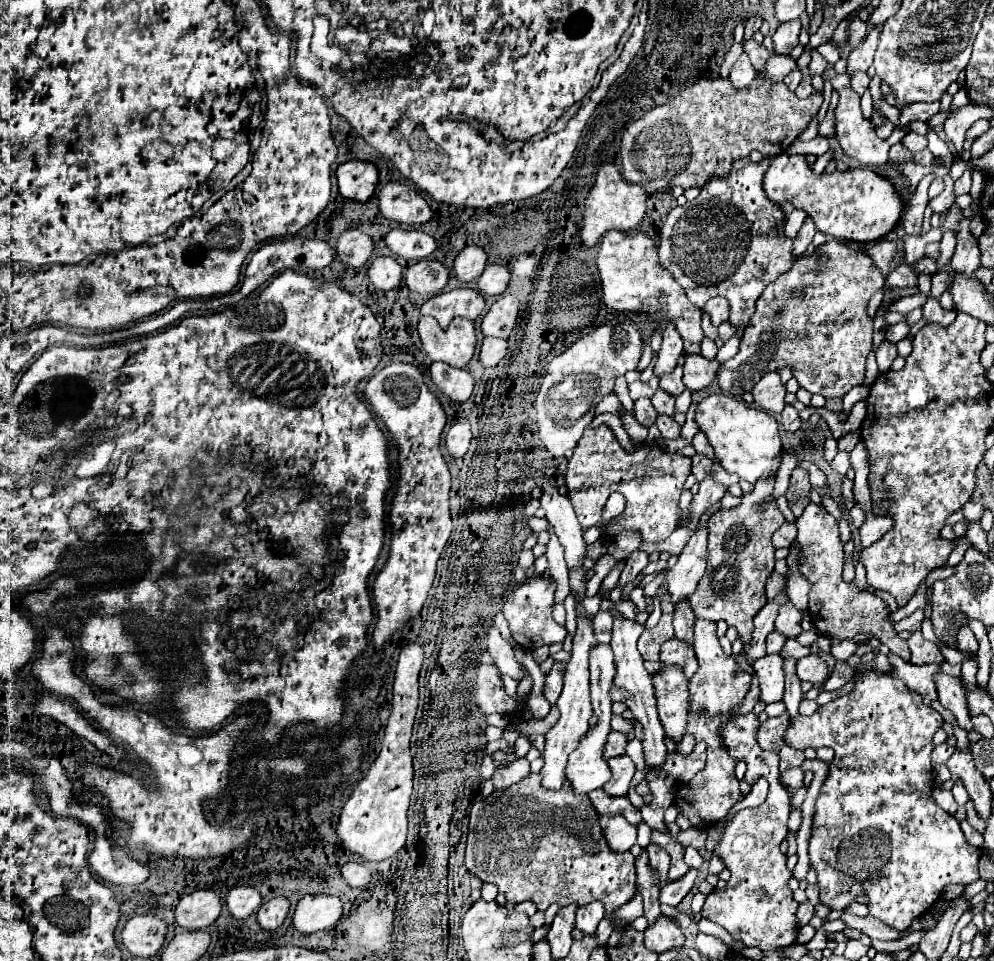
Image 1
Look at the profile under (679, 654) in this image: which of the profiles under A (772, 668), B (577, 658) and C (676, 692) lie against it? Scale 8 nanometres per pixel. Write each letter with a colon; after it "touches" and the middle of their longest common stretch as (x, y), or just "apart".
A: apart
B: apart
C: touches (679, 666)

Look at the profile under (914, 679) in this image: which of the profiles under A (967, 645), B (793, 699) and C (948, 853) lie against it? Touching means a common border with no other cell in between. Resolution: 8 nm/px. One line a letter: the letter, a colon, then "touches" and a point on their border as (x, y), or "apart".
A: apart
B: apart
C: touches (908, 688)

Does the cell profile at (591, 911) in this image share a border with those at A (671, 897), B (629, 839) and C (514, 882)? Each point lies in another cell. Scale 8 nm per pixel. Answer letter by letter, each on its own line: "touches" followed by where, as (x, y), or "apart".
A: apart
B: apart
C: touches (596, 900)

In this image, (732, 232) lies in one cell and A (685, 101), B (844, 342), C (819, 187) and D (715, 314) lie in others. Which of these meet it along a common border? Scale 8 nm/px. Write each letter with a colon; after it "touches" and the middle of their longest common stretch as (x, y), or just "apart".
A: touches (724, 176)
B: touches (763, 291)
C: touches (763, 185)
D: touches (725, 298)

